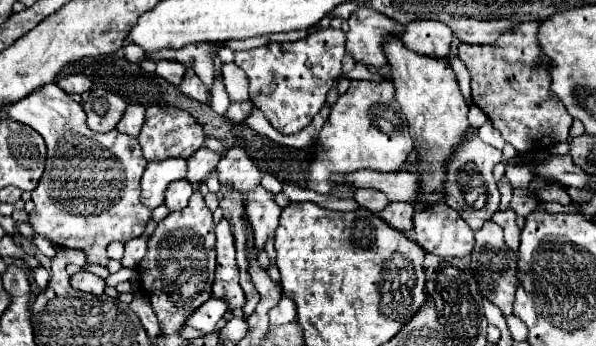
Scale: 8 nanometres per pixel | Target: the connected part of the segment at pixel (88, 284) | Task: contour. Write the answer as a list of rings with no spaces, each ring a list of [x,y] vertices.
[[[80,271],[80,273],[72,275],[70,283],[74,285],[74,289],[86,291],[86,293],[94,293],[94,295],[102,295],[104,293],[104,281],[98,275],[92,275],[88,271]]]

